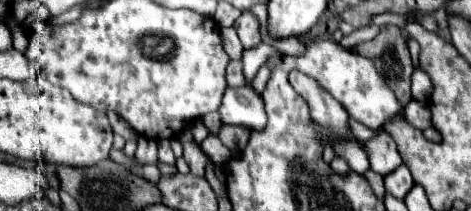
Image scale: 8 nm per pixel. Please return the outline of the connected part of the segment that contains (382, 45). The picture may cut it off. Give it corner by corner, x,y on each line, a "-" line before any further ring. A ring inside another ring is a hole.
388,25
388,29
382,31
376,39
356,45
354,51
358,55
374,61
378,73
384,77
388,87
394,91
394,95
398,97
402,107
412,101
410,75
412,75
414,67
412,67
408,47
404,45
404,41
400,37
398,27

